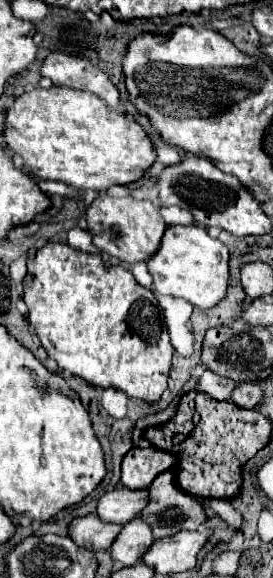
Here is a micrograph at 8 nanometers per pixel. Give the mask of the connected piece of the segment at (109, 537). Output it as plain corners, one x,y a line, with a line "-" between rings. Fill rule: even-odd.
93,514
73,518
69,524
69,538
87,550
107,550
119,532
119,524
105,524

